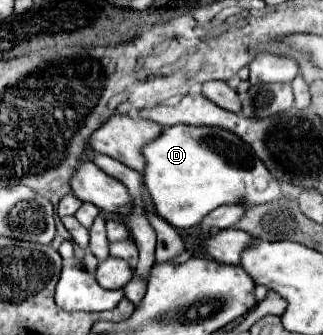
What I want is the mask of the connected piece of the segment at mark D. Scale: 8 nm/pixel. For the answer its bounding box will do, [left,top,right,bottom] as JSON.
[145,125,281,227]

